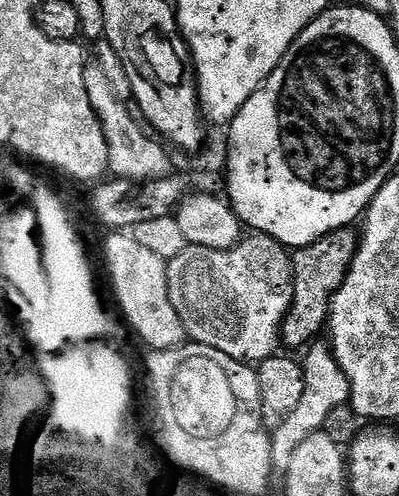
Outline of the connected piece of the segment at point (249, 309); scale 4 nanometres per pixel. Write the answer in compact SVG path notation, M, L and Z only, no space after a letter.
M258 233L248 234L236 247L230 247L227 251L221 249L205 249L204 247L192 247L188 245L175 259L167 264L167 284L169 285L169 295L173 301L173 307L181 317L186 334L196 343L203 343L206 347L212 347L234 359L248 365L258 365L270 355L276 354L281 347L280 331L286 315L290 312L290 305L294 297L294 273L292 271L292 256L288 248L277 242L273 237L260 235Z

